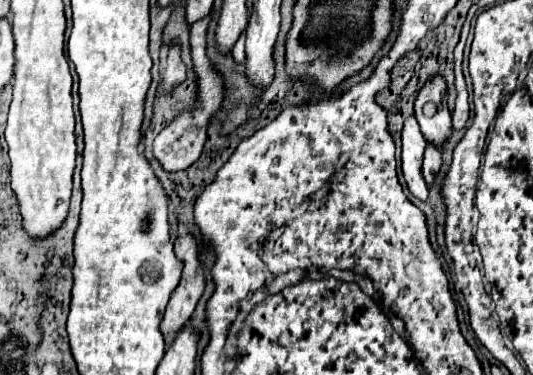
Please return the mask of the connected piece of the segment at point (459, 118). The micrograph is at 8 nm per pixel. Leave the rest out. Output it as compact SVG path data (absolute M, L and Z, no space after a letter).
M454 52L454 70L456 70L456 90L458 90L458 98L456 98L456 108L452 112L452 128L460 130L464 128L466 120L468 120L468 92L466 92L466 82L462 76L462 52Z

